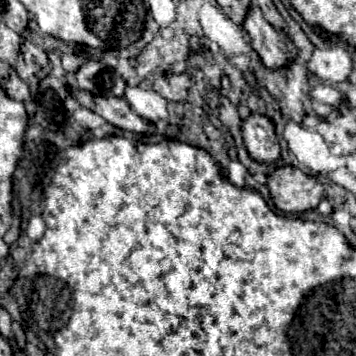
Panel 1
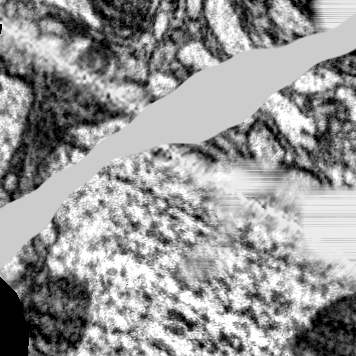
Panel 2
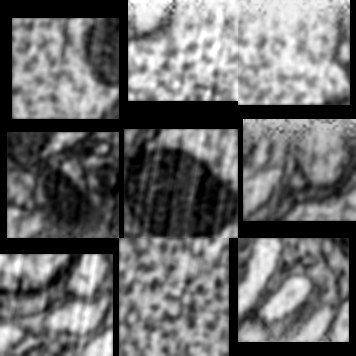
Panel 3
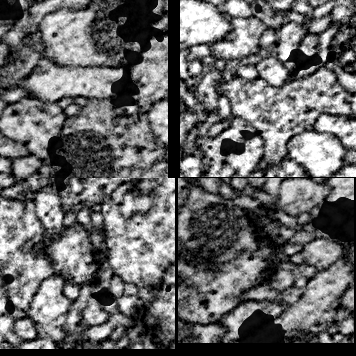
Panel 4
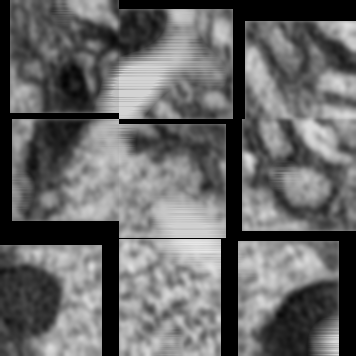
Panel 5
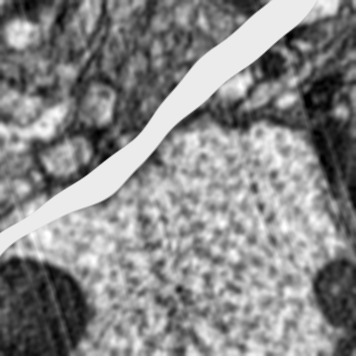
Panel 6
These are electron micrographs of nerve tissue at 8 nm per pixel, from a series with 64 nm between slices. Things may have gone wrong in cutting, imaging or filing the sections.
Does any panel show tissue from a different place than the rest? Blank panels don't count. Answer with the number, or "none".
4

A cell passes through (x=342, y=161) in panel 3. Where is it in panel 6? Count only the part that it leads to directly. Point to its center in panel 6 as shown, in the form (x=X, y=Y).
(x=65, y=160)

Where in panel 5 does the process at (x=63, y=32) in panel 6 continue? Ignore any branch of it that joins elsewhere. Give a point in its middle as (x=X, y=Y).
(x=287, y=52)

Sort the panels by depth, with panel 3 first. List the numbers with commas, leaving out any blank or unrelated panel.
3, 2, 5, 1, 6

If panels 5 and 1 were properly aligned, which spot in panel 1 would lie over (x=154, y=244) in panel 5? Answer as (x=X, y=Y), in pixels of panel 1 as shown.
(x=165, y=250)

